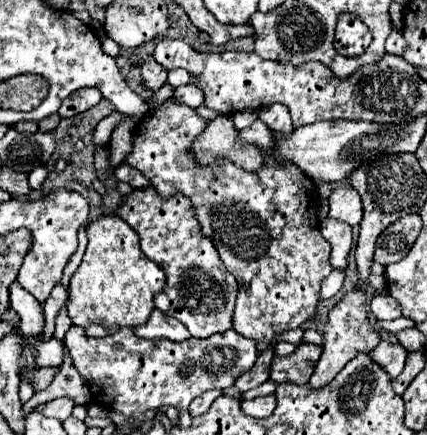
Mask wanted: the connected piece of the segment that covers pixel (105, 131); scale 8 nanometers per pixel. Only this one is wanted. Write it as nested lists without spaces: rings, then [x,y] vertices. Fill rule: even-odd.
[[[110,113],[108,117],[104,117],[100,123],[98,123],[98,127],[96,127],[96,131],[94,131],[94,145],[96,147],[108,147],[108,143],[110,143],[110,135],[112,135],[112,131],[114,131],[114,125],[118,123],[122,119],[122,113]]]

